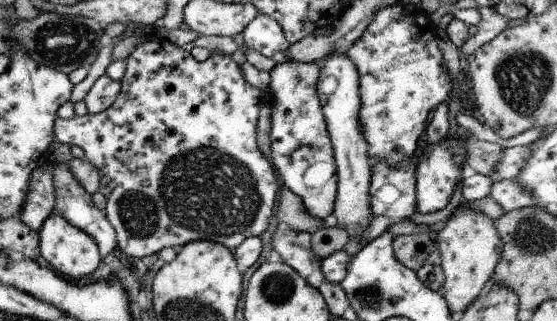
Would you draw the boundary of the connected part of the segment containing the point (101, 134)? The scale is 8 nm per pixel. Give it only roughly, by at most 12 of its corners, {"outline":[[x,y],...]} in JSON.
{"outline":[[153,37],[57,118],[118,253],[236,250],[281,190],[261,90]]}

